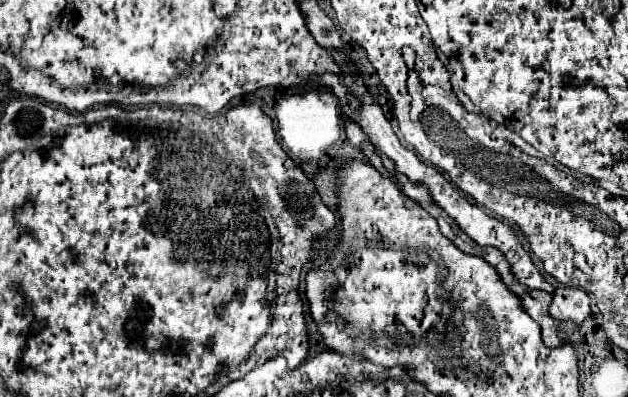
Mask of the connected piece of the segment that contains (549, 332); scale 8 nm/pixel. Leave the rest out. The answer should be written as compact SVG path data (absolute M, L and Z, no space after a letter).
M489 260L489 264L497 268L505 286L523 300L525 312L543 328L543 344L551 346L551 348L559 346L561 340L557 336L555 320L549 316L551 296L545 292L529 292L529 288L525 288L523 284L517 284L517 280L513 280L513 272L509 272L509 264L505 264L505 260Z

